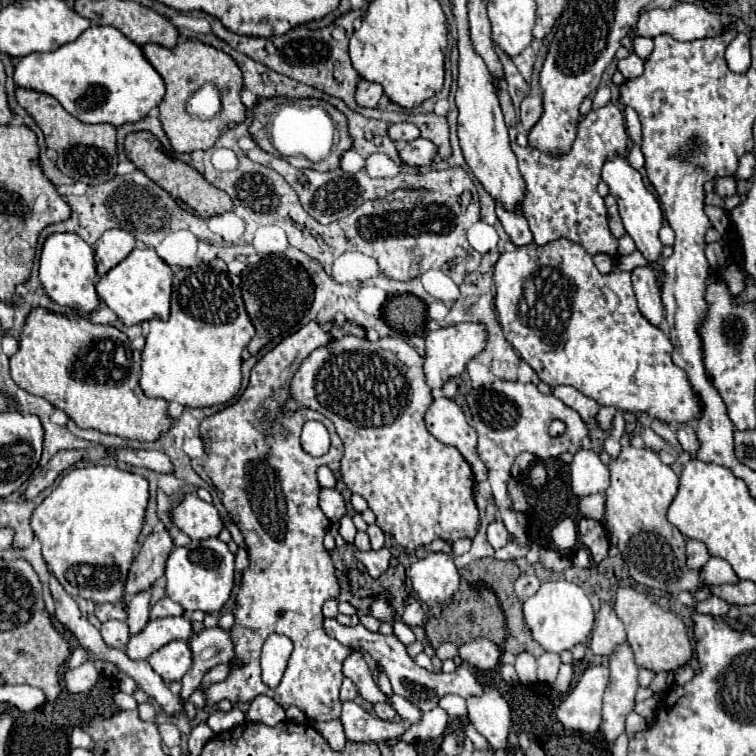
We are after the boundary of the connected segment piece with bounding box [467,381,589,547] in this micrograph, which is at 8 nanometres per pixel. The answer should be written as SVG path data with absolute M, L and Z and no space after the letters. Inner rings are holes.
M495 381L487 389L473 389L467 395L467 403L473 415L471 425L477 429L477 435L479 435L479 457L489 469L489 483L493 487L493 499L499 511L499 519L511 533L513 543L519 543L521 547L525 547L529 543L527 531L525 527L517 523L513 503L507 493L507 483L511 481L511 465L515 457L523 451L535 453L539 459L559 457L565 451L577 453L583 441L589 439L589 427L585 425L585 421L575 409L567 407L563 401L559 401L553 395L539 393L533 383L523 385L519 381ZM555 419L565 423L565 431L559 437L549 435L549 425Z

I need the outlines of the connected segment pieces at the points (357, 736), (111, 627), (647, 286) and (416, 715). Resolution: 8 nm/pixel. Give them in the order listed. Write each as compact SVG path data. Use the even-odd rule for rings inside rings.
M343 701L341 721L345 727L345 735L351 741L387 741L397 739L405 733L405 723L373 719L367 711L363 711L355 701Z
M105 621L101 625L101 637L107 647L125 649L129 641L129 627L125 621Z
M635 267L631 271L633 289L637 295L639 311L647 321L653 321L653 325L659 325L663 321L663 305L661 305L661 291L657 289L657 279L651 267Z
M393 695L393 697L391 697L391 705L395 707L395 711L397 711L407 723L417 723L417 721L421 719L421 711L419 711L413 703L405 701L405 699L399 697L399 695Z

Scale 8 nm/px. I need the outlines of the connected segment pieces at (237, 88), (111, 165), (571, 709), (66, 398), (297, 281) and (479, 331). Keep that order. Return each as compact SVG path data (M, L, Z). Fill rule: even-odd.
M193 39L179 41L173 49L149 43L149 45L143 45L143 53L165 81L167 93L165 93L165 101L161 101L161 105L159 105L161 123L177 153L193 153L197 149L211 149L227 125L233 125L233 123L237 125L237 123L245 121L247 109L241 103L243 71L239 69L239 65L235 63L235 59L231 55L227 55L211 45L205 45L201 41L193 41ZM205 83L213 83L219 89L221 99L223 99L223 109L215 117L203 121L197 117L193 119L185 111L185 105L187 105L189 97Z
M17 89L17 101L21 107L27 109L29 115L37 121L37 125L45 133L47 147L59 153L57 167L75 181L83 181L87 185L101 185L111 181L117 175L119 155L117 155L117 129L113 125L87 125L69 115L61 103L47 95L33 89Z
M605 665L589 667L557 709L557 719L571 731L595 733L601 725L601 699L609 683Z
M35 309L29 313L23 333L19 337L19 351L11 357L11 377L29 393L37 393L65 411L79 427L97 429L101 433L119 435L137 441L157 441L171 429L171 417L167 413L165 399L151 399L139 387L141 375L141 351L133 351L129 337L113 325L93 325L85 317L65 317L47 309Z
M289 247L285 253L281 255L265 255L261 257L261 261L257 265L251 265L247 271L241 273L241 291L245 297L245 307L249 309L249 317L257 329L255 337L251 339L251 343L247 345L251 355L257 355L269 341L281 337L287 337L295 331L299 331L305 323L309 321L317 321L317 323L329 323L335 321L335 315L341 311L345 315L345 319L349 321L359 321L359 317L363 317L361 309L357 307L355 301L355 289L347 285L339 285L335 283L321 267L321 263L317 259L311 259L309 255L301 253L295 247Z
M457 323L457 325L451 325L451 327L443 327L443 329L437 329L437 331L429 331L427 337L425 337L425 377L431 385L431 389L441 389L443 383L451 377L459 377L467 363L479 355L485 345L487 345L487 327L485 323Z

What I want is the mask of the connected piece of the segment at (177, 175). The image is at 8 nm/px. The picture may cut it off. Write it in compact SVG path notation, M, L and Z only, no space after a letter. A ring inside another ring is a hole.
M139 131L139 133L131 133L125 139L125 151L127 157L137 165L137 169L141 169L147 177L151 177L157 185L161 185L165 191L169 191L177 201L183 201L185 205L189 205L197 217L209 219L215 215L223 215L227 211L233 209L233 201L231 197L217 189L215 185L211 185L199 171L195 171L189 163L183 163L181 159L169 159L169 155L163 151L161 143L155 139L153 133L147 131ZM149 147L149 151L147 151Z

